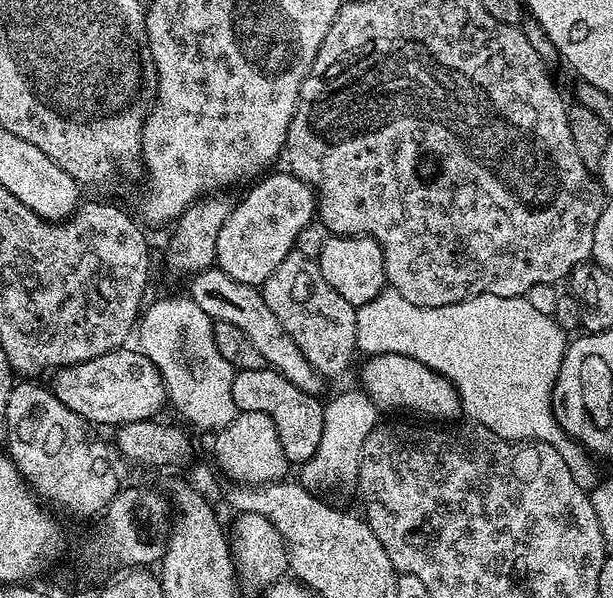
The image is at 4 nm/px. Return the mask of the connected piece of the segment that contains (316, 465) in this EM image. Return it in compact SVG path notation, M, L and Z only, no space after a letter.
M360 389L345 391L325 403L323 432L319 448L308 462L302 464L299 481L309 490L318 490L318 485L356 482L358 465L361 464L363 441L371 429L378 426L379 409L370 401L369 396Z

